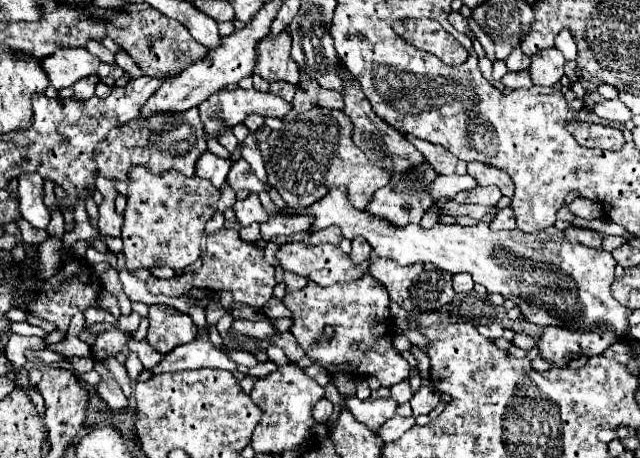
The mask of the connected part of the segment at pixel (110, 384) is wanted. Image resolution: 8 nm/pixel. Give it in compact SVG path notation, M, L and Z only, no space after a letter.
M101 363L95 365L95 371L103 377L103 381L97 385L99 395L105 399L105 403L109 405L109 409L111 409L115 415L123 415L123 413L127 411L127 407L129 407L129 399L123 395L121 387L117 385L117 381L109 375L109 371L107 371Z

